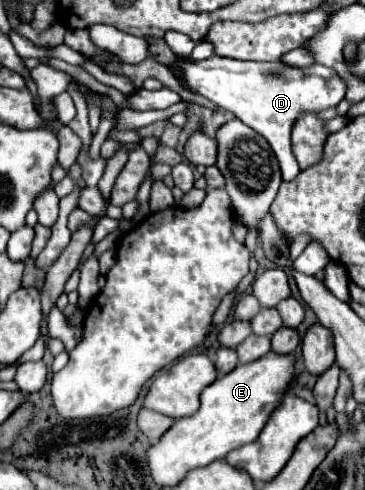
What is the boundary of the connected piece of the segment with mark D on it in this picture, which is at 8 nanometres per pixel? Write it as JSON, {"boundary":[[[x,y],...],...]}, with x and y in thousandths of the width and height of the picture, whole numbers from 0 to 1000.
{"boundary":[[[433,80],[433,88],[411,88],[411,116],[422,116],[433,129],[449,129],[460,137],[493,133],[504,141],[515,173],[537,190],[586,206],[603,222],[630,227],[663,251],[674,251],[701,271],[729,280],[767,329],[778,369],[800,369],[822,353],[795,292],[800,255],[838,231],[882,231],[904,218],[921,218],[948,194],[948,165],[932,153],[921,153],[915,141],[888,137],[877,129],[855,129],[849,137],[822,141],[822,137],[795,137],[773,124],[707,129],[707,124],[641,124],[608,116],[521,124],[515,116],[477,112],[466,96],[455,96],[449,80]]]}

